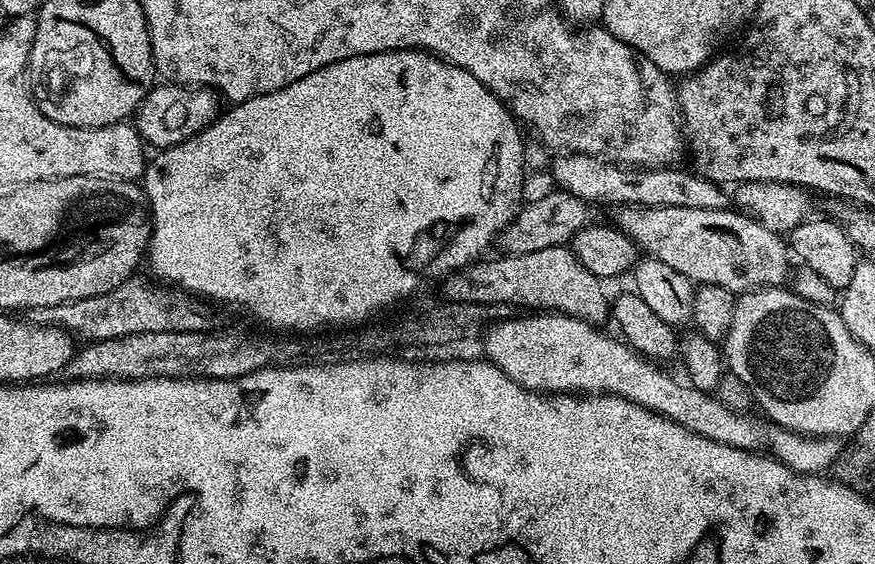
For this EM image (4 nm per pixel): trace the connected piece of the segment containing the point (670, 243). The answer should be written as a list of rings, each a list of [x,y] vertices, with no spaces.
[[[620,206],[615,209],[616,220],[614,219],[615,227],[620,229],[622,234],[626,234],[631,240],[636,243],[637,249],[645,257],[658,259],[659,262],[664,262],[673,270],[678,270],[679,274],[684,274],[688,280],[691,280],[693,285],[699,286],[702,284],[713,284],[714,286],[722,286],[723,289],[730,290],[733,294],[743,294],[748,291],[755,291],[758,288],[774,288],[785,283],[784,279],[788,276],[788,256],[790,260],[790,248],[786,243],[783,235],[771,232],[766,226],[760,225],[752,216],[743,214],[738,210],[729,209],[682,209],[681,206],[666,206],[665,208],[652,208],[641,206]]]

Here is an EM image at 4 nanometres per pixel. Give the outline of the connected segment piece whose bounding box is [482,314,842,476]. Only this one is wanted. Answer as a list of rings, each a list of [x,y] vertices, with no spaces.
[[[520,314],[520,317],[507,320],[497,320],[487,329],[482,340],[482,348],[485,348],[487,359],[496,364],[514,382],[518,382],[523,388],[532,392],[545,394],[607,394],[621,396],[646,410],[656,412],[659,416],[670,418],[678,422],[678,426],[686,426],[694,434],[702,434],[702,438],[710,438],[710,442],[722,442],[722,446],[741,448],[747,452],[769,454],[773,460],[780,460],[788,468],[796,472],[802,472],[806,476],[827,473],[827,468],[841,459],[839,439],[830,436],[803,436],[794,430],[786,430],[778,426],[772,420],[765,419],[764,424],[755,424],[751,415],[735,412],[717,400],[711,392],[703,392],[692,387],[687,382],[675,380],[663,372],[663,367],[657,366],[650,359],[645,359],[638,352],[615,335],[607,336],[591,324],[585,323],[573,316],[561,316],[559,314]]]

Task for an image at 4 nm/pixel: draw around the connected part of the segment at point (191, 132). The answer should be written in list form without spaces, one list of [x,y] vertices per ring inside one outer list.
[[[160,82],[149,90],[140,107],[136,109],[134,127],[140,133],[141,140],[151,147],[153,144],[153,149],[159,150],[197,136],[202,130],[206,130],[206,126],[215,122],[221,111],[221,97],[211,88]]]

